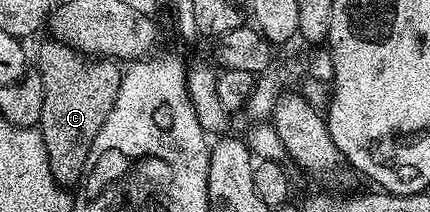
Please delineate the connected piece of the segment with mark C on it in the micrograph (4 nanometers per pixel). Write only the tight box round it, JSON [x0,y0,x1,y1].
[38,41,122,188]

